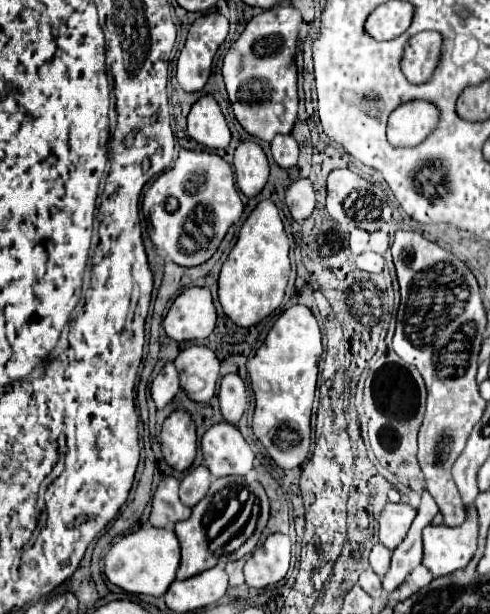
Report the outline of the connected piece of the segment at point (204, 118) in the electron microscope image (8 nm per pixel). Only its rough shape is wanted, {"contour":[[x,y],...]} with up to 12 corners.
{"contour":[[212,95],[188,113],[188,135],[208,149],[230,143],[230,129]]}

